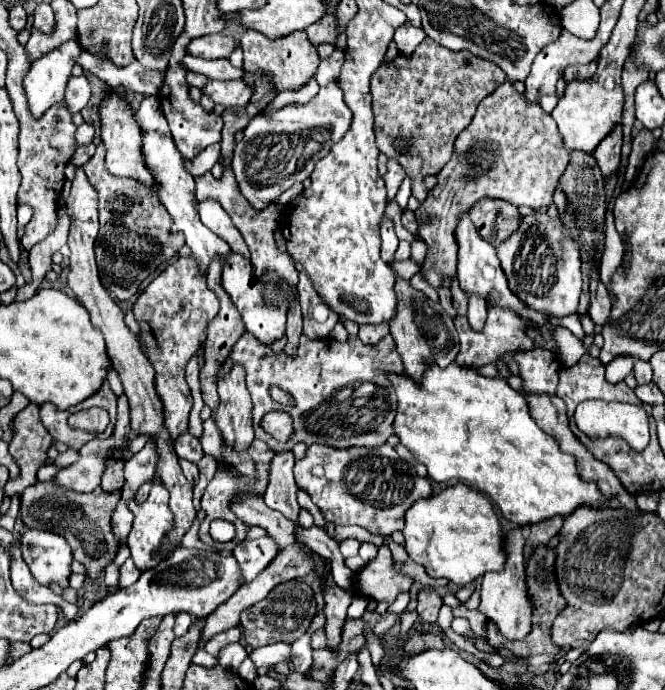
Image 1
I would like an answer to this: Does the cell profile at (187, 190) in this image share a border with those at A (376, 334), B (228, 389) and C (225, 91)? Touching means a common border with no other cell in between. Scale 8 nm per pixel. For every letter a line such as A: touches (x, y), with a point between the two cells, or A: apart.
A: apart
B: apart
C: apart

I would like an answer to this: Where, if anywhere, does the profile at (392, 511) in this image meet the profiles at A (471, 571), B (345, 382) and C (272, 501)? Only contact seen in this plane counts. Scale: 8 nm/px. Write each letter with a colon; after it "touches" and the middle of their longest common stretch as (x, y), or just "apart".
A: touches (413, 505)
B: touches (346, 447)
C: touches (293, 475)

